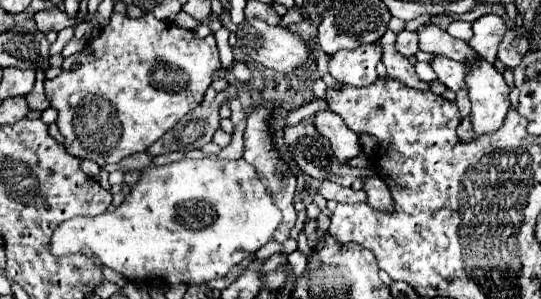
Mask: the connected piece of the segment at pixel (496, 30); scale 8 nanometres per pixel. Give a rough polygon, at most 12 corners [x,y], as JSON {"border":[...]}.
{"border":[[498,16],[474,22],[468,42],[484,60],[494,62],[506,24]]}

